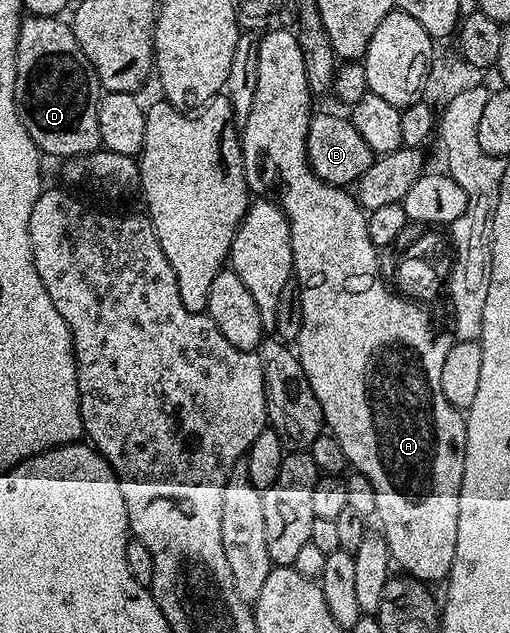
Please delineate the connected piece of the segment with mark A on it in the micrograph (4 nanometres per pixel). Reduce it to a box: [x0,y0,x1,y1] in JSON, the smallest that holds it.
[240,27,466,582]

